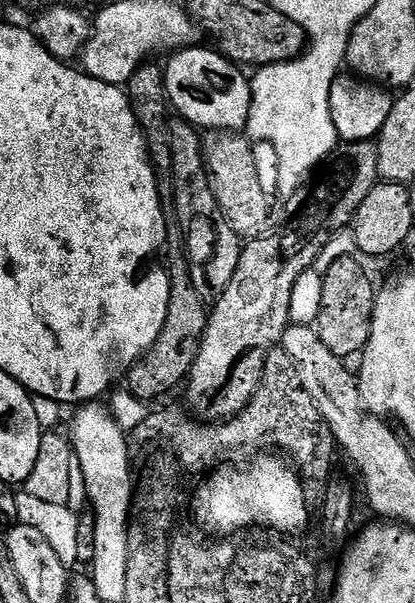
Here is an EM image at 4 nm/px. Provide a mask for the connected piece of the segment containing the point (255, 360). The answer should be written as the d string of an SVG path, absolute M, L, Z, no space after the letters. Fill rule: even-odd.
M374 141L339 144L307 175L306 181L303 181L286 199L287 223L279 231L276 229L261 238L250 239L243 246L237 272L233 272L233 280L229 280L229 288L225 288L222 296L216 298L210 307L199 355L185 383L187 402L201 417L207 418L203 420L236 418L251 403L251 397L263 382L263 369L267 363L267 357L282 343L283 333L291 322L291 297L293 284L297 284L297 276L312 269L331 238L339 231L350 227L357 208L361 208L361 200L369 196L369 192L378 181L380 176Z

